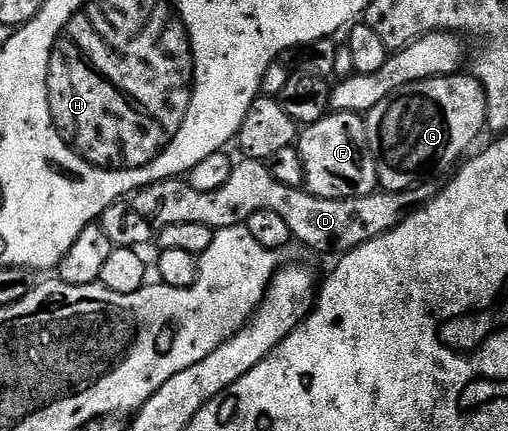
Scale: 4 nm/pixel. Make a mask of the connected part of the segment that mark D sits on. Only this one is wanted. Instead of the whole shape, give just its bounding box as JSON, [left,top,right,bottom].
[100,158,436,254]

